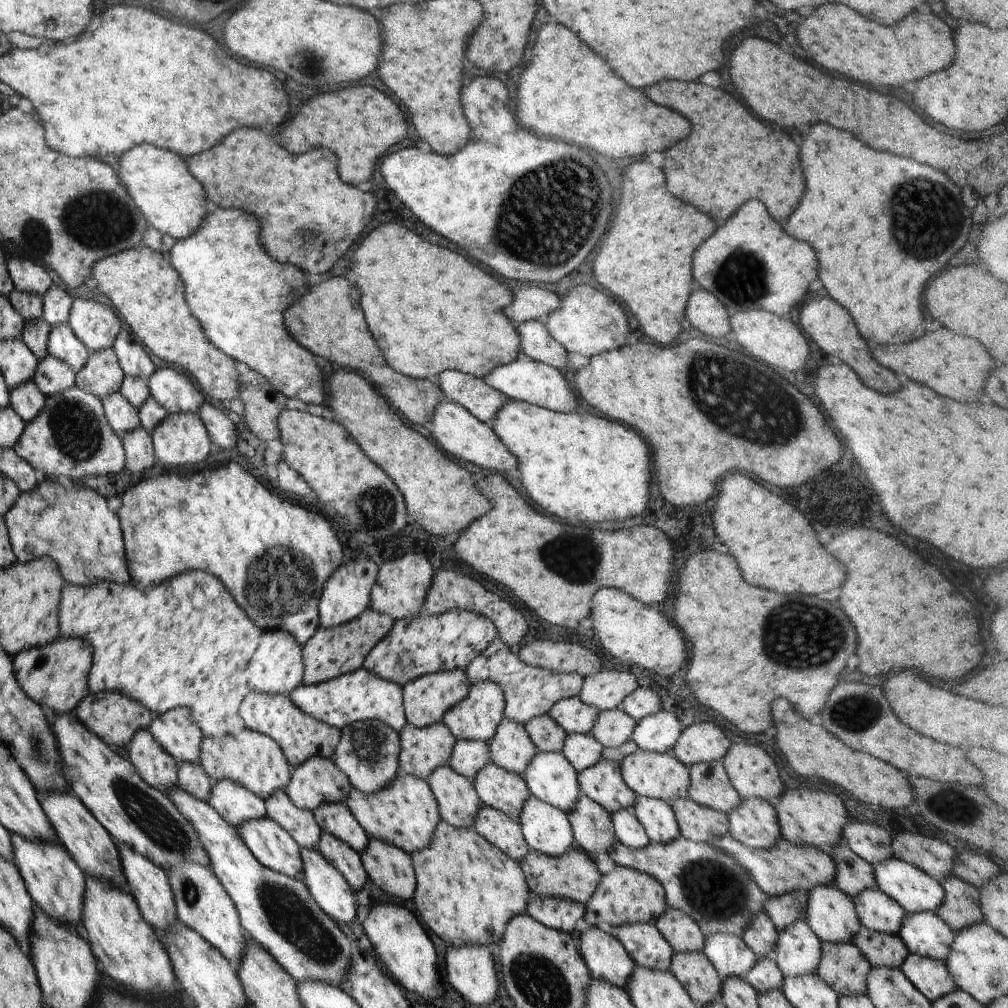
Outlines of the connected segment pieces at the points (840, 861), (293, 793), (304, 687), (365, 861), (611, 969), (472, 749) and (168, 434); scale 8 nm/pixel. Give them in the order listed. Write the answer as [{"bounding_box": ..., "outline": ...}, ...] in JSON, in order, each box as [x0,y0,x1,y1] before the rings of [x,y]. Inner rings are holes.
[{"bounding_box":[832,842,876,899],"outline":[[[844,842],[834,846],[832,862],[836,866],[832,884],[852,899],[860,894],[860,890],[876,887],[872,865],[854,854]]]},{"bounding_box":[285,755,352,811],"outline":[[[314,755],[292,767],[285,792],[298,808],[314,811],[322,804],[344,803],[352,788],[333,759]]]},{"bounding_box":[287,667,408,733],"outline":[[[363,667],[332,680],[326,680],[322,684],[301,683],[287,695],[292,700],[292,704],[305,714],[310,714],[312,718],[326,722],[338,730],[358,721],[380,720],[388,724],[394,732],[399,733],[408,723],[403,709],[403,688],[396,682],[378,678],[376,674],[364,670]]]},{"bounding_box":[360,838,417,900],"outline":[[[369,838],[360,858],[368,878],[378,890],[398,900],[413,898],[417,878],[410,854],[378,838]]]},{"bounding_box":[579,926,636,989],"outline":[[[592,926],[580,934],[580,942],[579,951],[591,978],[606,980],[618,988],[626,989],[636,964],[611,931]]]},{"bounding_box":[449,740,491,781],"outline":[[[457,740],[449,765],[464,778],[473,781],[477,772],[491,762],[488,745],[480,740]]]},{"bounding_box":[151,413,212,472],"outline":[[[193,413],[169,414],[152,430],[151,438],[157,462],[162,464],[164,471],[168,472],[174,472],[176,468],[184,468],[184,466],[202,464],[208,458],[208,452],[212,446],[204,423],[198,414]]]}]

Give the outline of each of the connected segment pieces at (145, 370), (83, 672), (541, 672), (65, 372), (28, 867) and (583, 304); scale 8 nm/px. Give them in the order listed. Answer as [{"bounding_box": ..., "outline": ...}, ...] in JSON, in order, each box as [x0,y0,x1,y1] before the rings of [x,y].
[{"bounding_box":[113,328,156,382],"outline":[[[124,328],[124,331],[119,333],[113,348],[118,357],[120,369],[125,376],[144,379],[147,382],[156,368],[146,350],[127,331],[128,329]]]},{"bounding_box":[14,636,92,714],"outline":[[[59,636],[55,642],[44,644],[40,648],[28,648],[14,656],[16,680],[20,688],[32,700],[44,704],[55,714],[71,714],[79,706],[80,700],[90,692],[88,675],[91,674],[92,646],[82,638],[64,638]]]},{"bounding_box":[465,639,583,725],"outline":[[[499,639],[492,641],[482,654],[476,656],[468,664],[465,672],[470,685],[478,682],[496,682],[505,696],[505,718],[522,725],[536,716],[547,714],[558,700],[578,697],[583,685],[580,674],[558,674],[558,672],[550,672],[550,670],[522,662],[516,651]]]},{"bounding_box":[33,355,75,398],"outline":[[[48,355],[39,362],[33,382],[45,398],[58,396],[75,386],[75,374],[64,362]]]},{"bounding_box":[11,833,87,927],"outline":[[[11,833],[12,861],[27,883],[31,899],[48,918],[62,922],[62,925],[74,924],[80,927],[84,909],[84,892],[87,890],[86,874],[76,864],[71,854],[57,841],[26,840]]]},{"bounding_box":[544,286,628,356],"outline":[[[578,286],[570,289],[566,297],[561,299],[558,310],[554,310],[544,322],[550,336],[564,346],[567,352],[576,352],[582,356],[594,356],[602,354],[614,346],[626,345],[628,334],[628,322],[614,298],[604,294],[602,290],[596,290],[592,286]]]}]

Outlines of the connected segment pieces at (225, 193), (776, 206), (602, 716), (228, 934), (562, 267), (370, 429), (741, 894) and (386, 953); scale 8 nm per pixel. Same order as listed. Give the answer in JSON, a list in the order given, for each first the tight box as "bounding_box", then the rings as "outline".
[{"bounding_box":[185,128,374,274],"outline":[[[236,128],[214,148],[185,160],[188,171],[200,182],[207,201],[217,208],[240,208],[260,220],[259,242],[265,252],[281,264],[292,264],[310,274],[324,274],[350,248],[374,212],[374,196],[344,184],[336,172],[336,156],[328,148],[314,148],[306,154],[288,154],[272,136],[258,128]]]},{"bounding_box":[646,80,804,220],"outline":[[[662,80],[648,88],[646,96],[660,106],[680,112],[694,124],[688,138],[664,152],[666,164],[662,170],[672,196],[700,208],[714,220],[726,220],[750,198],[760,200],[776,220],[790,216],[802,198],[804,178],[800,172],[798,146],[788,134],[752,116],[728,92],[698,82]]]},{"bounding_box":[591,707,636,748],"outline":[[[622,707],[599,712],[591,734],[603,748],[618,748],[631,739],[636,721]]]},{"bounding_box":[165,862,248,966],"outline":[[[182,862],[182,864],[170,866],[165,873],[168,875],[172,887],[176,914],[180,922],[184,922],[188,928],[198,932],[231,965],[239,966],[240,960],[244,956],[244,950],[246,950],[248,937],[240,924],[238,911],[232,899],[212,872],[211,866],[202,866],[202,864],[194,864],[194,862]]]},{"bounding_box":[380,78,612,284],"outline":[[[474,78],[460,92],[460,104],[470,124],[470,142],[452,156],[438,156],[434,152],[422,152],[412,146],[390,152],[380,162],[380,174],[388,190],[392,190],[398,200],[430,230],[452,240],[468,254],[492,254],[470,256],[476,262],[490,266],[504,278],[536,284],[558,282],[588,256],[588,252],[598,244],[604,230],[608,228],[612,214],[610,184],[592,156],[582,148],[574,144],[570,146],[566,142],[558,144],[556,140],[538,138],[520,128],[508,108],[509,101],[508,88],[498,78]]]},{"bounding_box":[326,372,490,536],"outline":[[[332,372],[326,379],[327,406],[331,409],[332,419],[344,426],[346,432],[356,440],[360,450],[378,464],[400,488],[404,500],[406,500],[406,512],[412,516],[422,528],[428,532],[440,536],[440,534],[458,534],[462,532],[472,520],[484,516],[490,510],[490,502],[474,488],[474,478],[470,478],[470,472],[456,462],[452,462],[428,439],[416,432],[408,424],[404,423],[400,416],[393,410],[386,399],[376,388],[364,380],[356,372]]]},{"bounding_box":[608,835,769,938],"outline":[[[682,835],[664,844],[651,842],[640,850],[632,850],[617,841],[608,855],[616,865],[656,878],[664,887],[667,906],[688,914],[700,926],[705,938],[716,932],[741,937],[769,898],[726,852],[714,844],[694,842]]]},{"bounding_box":[361,902,444,1000],"outline":[[[392,902],[374,904],[361,924],[376,950],[377,957],[382,960],[388,975],[396,983],[424,1000],[434,1000],[444,994],[444,988],[440,984],[438,971],[436,971],[438,956],[436,956],[434,944],[424,934],[412,910],[400,904],[392,906]]]}]

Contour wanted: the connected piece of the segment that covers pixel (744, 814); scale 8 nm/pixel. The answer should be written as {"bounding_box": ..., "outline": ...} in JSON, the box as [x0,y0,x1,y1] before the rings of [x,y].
{"bounding_box":[728,798,781,848],"outline":[[[748,798],[728,812],[728,834],[750,848],[772,848],[781,838],[773,805],[766,800]]]}

